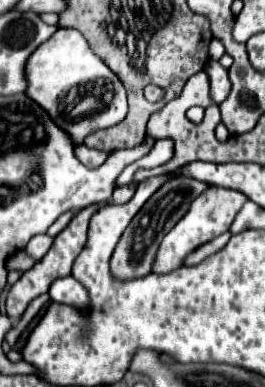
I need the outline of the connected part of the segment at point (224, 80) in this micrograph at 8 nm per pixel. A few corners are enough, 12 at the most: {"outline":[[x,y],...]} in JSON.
{"outline":[[209,61],[211,99],[219,105],[231,91],[227,69]]}

